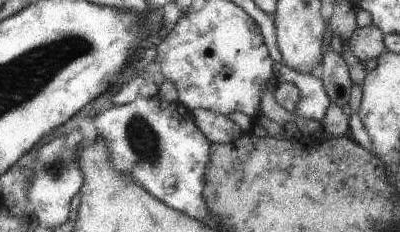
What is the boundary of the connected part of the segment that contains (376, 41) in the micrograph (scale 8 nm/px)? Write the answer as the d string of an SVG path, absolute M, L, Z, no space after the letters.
M372 24L357 27L348 38L349 50L366 65L376 60L383 53L383 42L381 32Z

